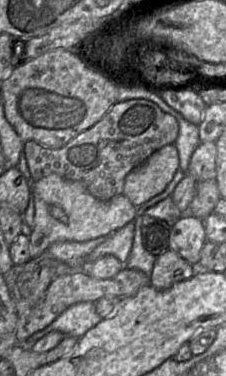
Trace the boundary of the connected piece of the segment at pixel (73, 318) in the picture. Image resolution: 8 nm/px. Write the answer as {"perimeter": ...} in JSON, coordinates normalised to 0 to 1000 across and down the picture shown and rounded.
{"perimeter":[[[350,803],[301,816],[217,867],[137,891],[88,920],[133,928],[168,902],[230,880],[261,880],[288,894],[358,899],[451,848],[425,827],[416,803]]]}

